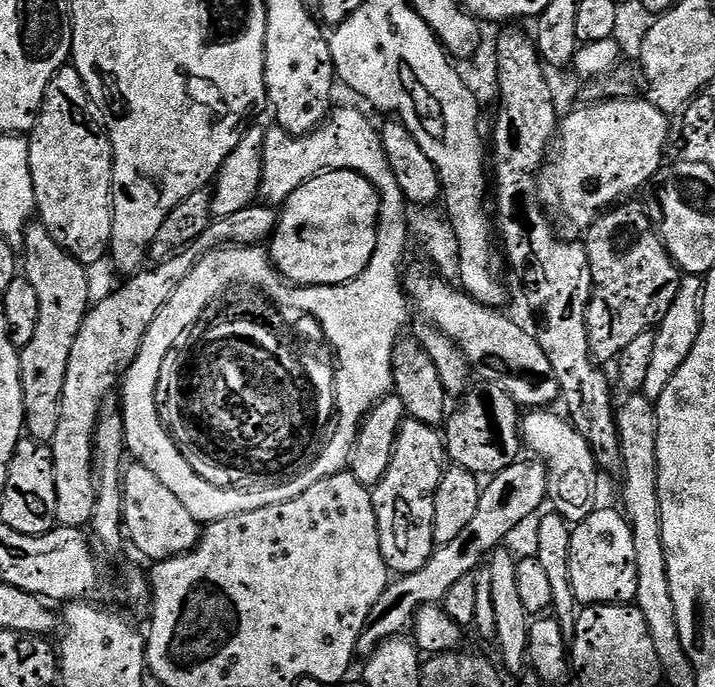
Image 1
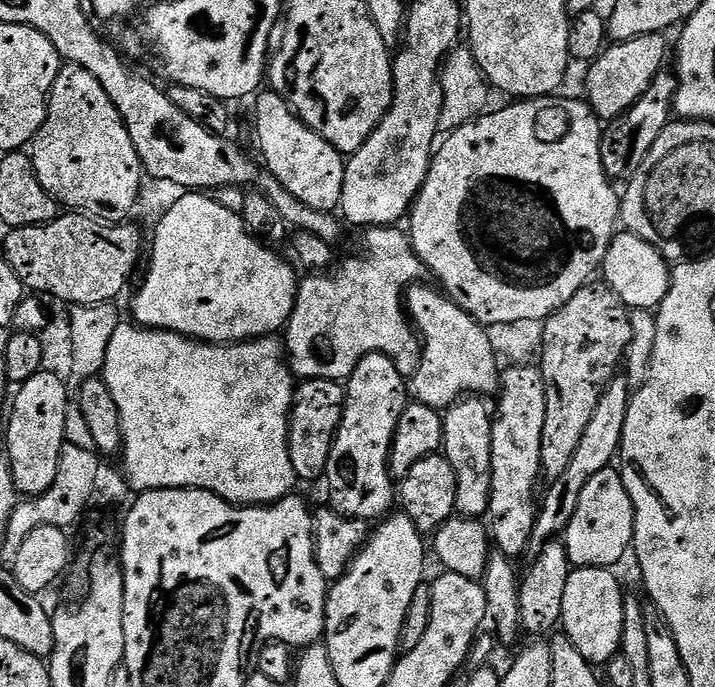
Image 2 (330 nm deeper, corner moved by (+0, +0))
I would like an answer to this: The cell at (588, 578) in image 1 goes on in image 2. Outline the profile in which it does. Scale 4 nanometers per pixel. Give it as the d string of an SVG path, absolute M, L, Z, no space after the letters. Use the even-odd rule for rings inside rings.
M609 466L586 482L586 490L578 498L578 510L574 510L574 518L570 518L562 533L566 554L573 568L615 569L627 552L629 555L633 538L634 506L619 471Z

